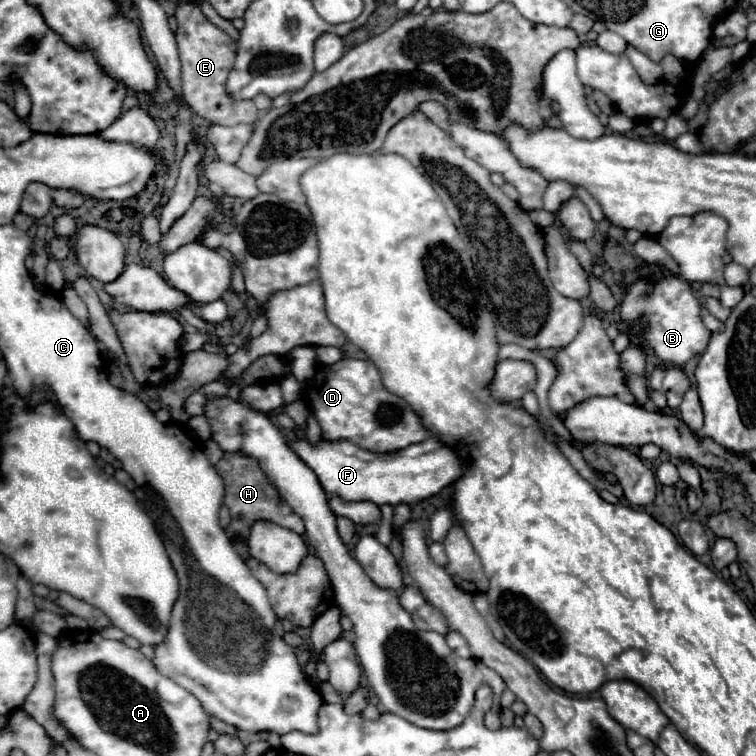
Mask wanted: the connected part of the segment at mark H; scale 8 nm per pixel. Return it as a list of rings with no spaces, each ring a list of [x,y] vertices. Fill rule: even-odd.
[[[225,454],[215,464],[215,470],[219,472],[219,476],[225,482],[225,504],[231,510],[231,524],[227,528],[229,538],[243,538],[245,540],[249,536],[251,524],[257,522],[257,520],[275,522],[275,524],[279,524],[283,528],[289,528],[297,534],[305,532],[303,520],[285,504],[285,500],[271,486],[271,482],[261,472],[261,468],[257,466],[255,460],[249,460],[247,456],[241,456],[241,454]]]

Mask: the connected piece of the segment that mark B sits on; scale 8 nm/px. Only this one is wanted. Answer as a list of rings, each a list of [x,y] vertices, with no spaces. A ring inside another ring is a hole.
[[[667,276],[659,280],[651,292],[651,296],[645,296],[645,280],[635,282],[629,288],[629,294],[625,296],[621,308],[621,318],[629,322],[631,328],[639,328],[635,322],[645,322],[643,324],[643,338],[641,342],[651,348],[663,362],[671,362],[675,366],[683,366],[689,362],[693,356],[705,352],[707,340],[711,338],[711,332],[705,328],[701,320],[701,306],[691,290],[689,282],[685,282],[679,276]]]

